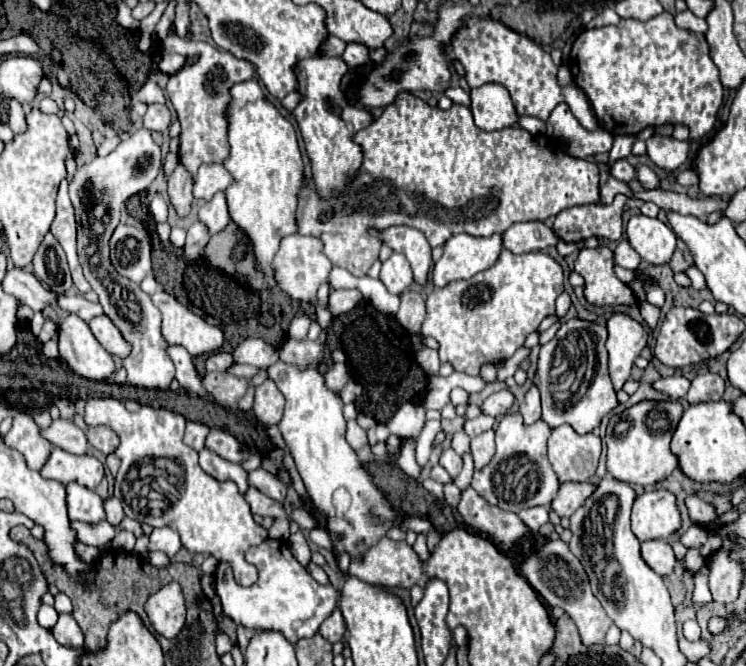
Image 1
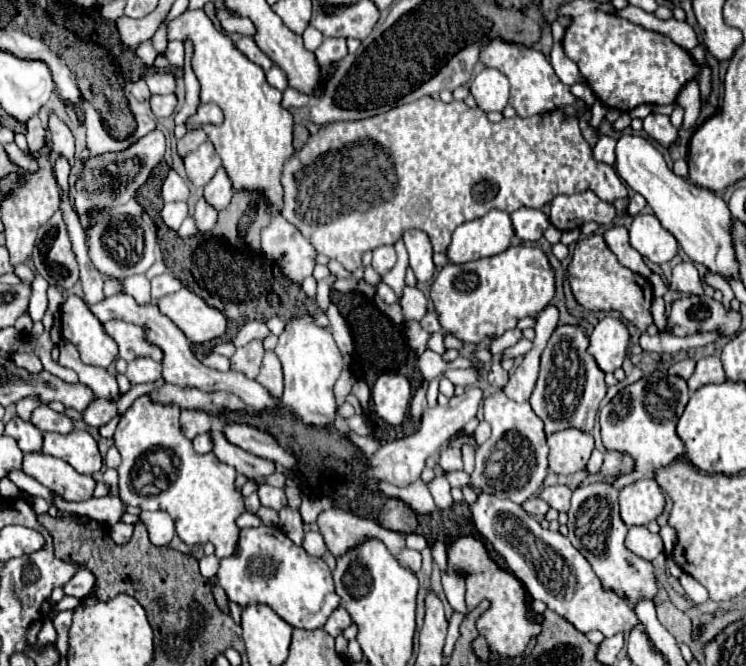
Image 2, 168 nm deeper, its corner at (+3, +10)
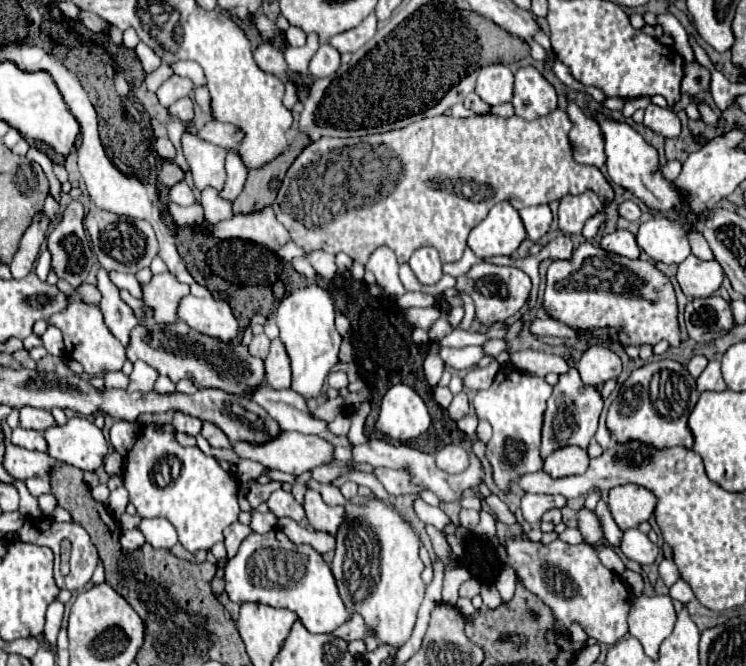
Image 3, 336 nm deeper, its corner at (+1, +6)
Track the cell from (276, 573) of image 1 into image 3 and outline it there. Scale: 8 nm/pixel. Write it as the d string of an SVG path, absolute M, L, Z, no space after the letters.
M279 527L265 535L251 533L241 543L237 555L225 565L225 583L231 601L291 609L309 633L331 633L349 619L333 573L323 557L309 545L293 545Z

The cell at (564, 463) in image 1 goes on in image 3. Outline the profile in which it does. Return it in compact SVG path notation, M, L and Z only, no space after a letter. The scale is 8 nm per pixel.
M561 447L555 449L547 459L545 459L545 471L551 477L569 477L569 475L579 475L585 473L589 467L589 455L587 449L581 447Z

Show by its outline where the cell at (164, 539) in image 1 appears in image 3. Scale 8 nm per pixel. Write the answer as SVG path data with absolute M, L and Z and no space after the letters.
M163 517L141 519L139 531L145 535L147 543L151 543L155 549L171 549L177 543L177 533L173 525Z

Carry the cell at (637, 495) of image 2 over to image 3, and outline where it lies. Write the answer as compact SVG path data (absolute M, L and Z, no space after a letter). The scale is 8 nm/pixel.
M621 485L609 491L609 511L615 523L625 531L647 521L657 505L657 497L639 485Z

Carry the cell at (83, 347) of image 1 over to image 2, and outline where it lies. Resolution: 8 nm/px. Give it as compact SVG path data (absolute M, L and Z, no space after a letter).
M69 295L61 309L61 337L69 339L85 365L109 367L117 359L117 345L105 333L101 321L89 311L87 303Z

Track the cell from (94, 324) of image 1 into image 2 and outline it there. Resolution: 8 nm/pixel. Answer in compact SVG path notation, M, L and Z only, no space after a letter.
M119 319L107 321L103 327L117 341L119 357L123 357L125 361L133 361L137 357L151 357L159 363L163 361L163 351L155 343L147 341L143 327Z

